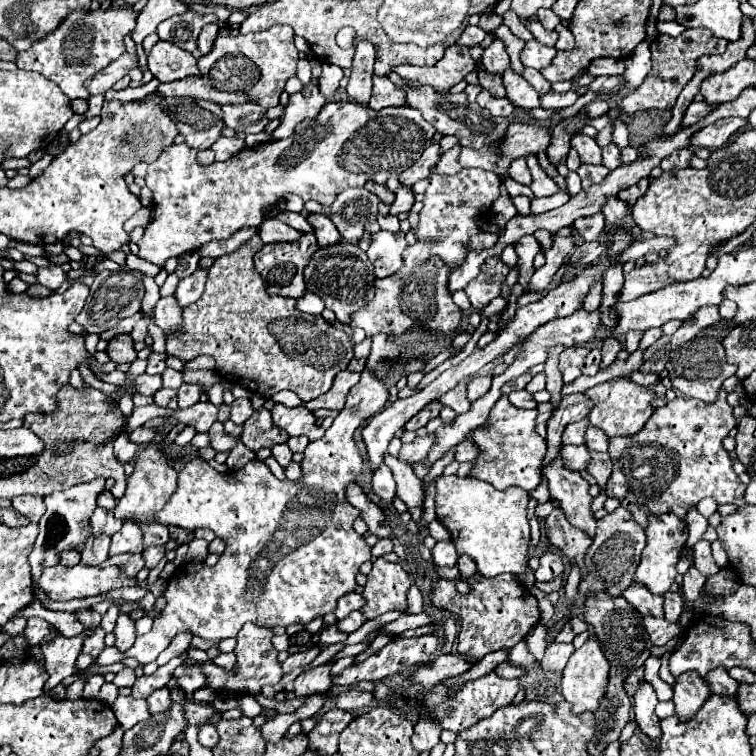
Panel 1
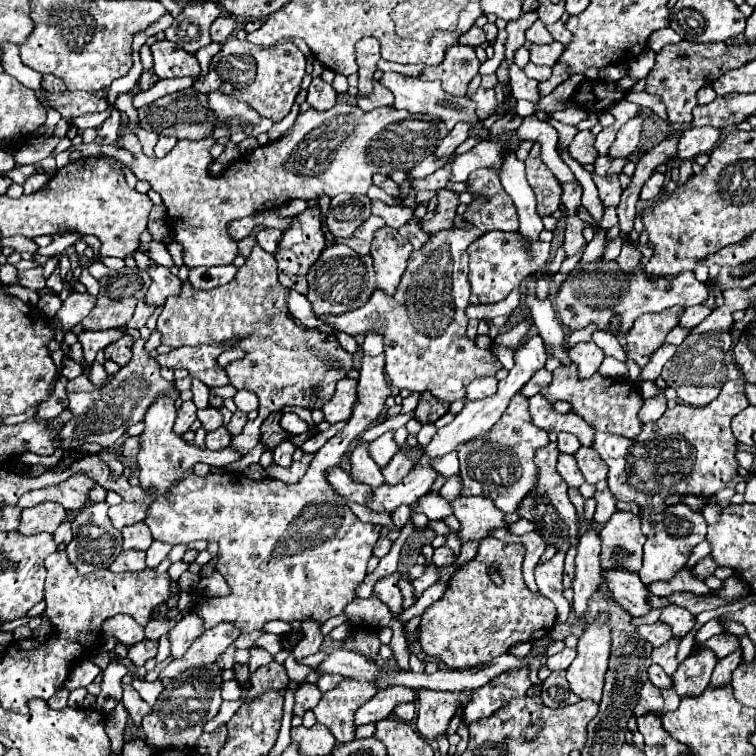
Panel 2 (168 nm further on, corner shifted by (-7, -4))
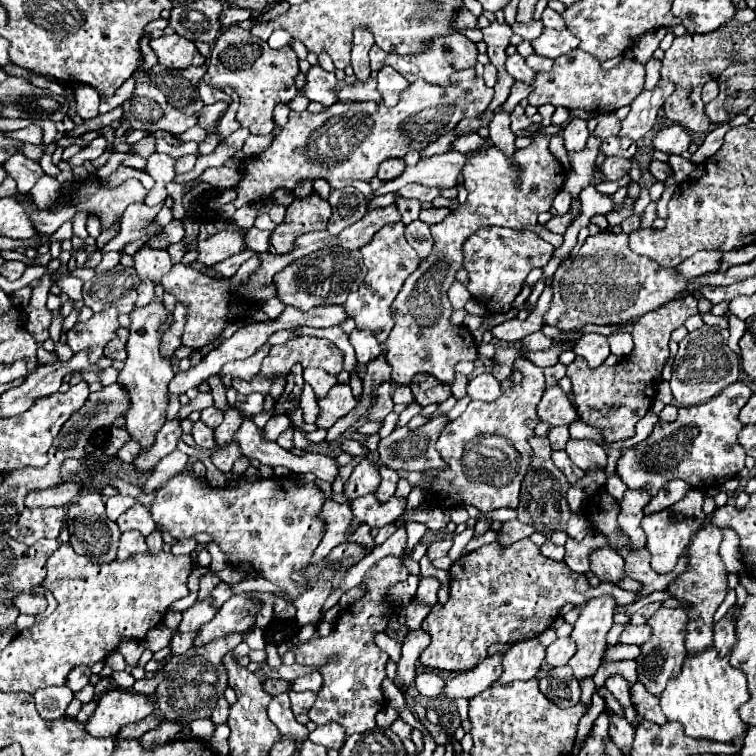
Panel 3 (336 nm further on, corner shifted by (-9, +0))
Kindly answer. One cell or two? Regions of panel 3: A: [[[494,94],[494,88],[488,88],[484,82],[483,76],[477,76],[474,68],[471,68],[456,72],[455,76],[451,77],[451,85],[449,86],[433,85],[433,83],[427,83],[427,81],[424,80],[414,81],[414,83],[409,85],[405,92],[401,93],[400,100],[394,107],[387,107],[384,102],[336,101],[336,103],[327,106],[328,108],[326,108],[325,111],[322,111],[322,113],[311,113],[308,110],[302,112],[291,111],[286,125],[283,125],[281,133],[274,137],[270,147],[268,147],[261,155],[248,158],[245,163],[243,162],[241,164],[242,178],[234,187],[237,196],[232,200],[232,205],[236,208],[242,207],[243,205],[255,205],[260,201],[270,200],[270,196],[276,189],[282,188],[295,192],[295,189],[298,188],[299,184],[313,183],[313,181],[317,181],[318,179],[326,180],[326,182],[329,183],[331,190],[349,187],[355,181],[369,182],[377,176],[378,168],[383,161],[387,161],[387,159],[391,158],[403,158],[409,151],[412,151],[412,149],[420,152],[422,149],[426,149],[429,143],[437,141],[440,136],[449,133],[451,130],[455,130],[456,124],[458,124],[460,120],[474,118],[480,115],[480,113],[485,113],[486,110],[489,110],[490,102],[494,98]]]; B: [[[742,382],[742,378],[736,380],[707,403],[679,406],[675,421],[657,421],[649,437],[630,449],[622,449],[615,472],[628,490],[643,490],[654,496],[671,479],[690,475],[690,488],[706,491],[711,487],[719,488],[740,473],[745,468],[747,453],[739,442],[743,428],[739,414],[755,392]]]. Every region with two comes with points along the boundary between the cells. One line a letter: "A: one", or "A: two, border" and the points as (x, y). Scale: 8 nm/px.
A: one
B: one

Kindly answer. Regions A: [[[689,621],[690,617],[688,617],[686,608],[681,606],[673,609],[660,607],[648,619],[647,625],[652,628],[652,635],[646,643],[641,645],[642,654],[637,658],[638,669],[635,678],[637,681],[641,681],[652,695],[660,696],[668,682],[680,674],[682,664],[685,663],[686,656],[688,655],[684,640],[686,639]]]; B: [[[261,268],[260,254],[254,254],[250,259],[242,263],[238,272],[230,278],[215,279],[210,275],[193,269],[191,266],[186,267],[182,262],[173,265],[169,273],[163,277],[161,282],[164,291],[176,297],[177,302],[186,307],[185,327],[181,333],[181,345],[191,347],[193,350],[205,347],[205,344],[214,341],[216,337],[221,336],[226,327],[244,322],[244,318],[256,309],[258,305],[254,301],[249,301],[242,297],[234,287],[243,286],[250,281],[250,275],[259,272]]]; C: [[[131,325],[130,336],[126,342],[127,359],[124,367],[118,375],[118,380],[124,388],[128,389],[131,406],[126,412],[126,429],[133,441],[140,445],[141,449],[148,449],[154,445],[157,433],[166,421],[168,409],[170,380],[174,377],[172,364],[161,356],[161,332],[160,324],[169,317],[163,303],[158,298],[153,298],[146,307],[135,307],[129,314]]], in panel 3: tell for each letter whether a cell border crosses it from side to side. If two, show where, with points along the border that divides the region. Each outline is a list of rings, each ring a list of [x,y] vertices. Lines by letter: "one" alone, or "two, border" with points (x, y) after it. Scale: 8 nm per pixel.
A: one
B: one
C: one

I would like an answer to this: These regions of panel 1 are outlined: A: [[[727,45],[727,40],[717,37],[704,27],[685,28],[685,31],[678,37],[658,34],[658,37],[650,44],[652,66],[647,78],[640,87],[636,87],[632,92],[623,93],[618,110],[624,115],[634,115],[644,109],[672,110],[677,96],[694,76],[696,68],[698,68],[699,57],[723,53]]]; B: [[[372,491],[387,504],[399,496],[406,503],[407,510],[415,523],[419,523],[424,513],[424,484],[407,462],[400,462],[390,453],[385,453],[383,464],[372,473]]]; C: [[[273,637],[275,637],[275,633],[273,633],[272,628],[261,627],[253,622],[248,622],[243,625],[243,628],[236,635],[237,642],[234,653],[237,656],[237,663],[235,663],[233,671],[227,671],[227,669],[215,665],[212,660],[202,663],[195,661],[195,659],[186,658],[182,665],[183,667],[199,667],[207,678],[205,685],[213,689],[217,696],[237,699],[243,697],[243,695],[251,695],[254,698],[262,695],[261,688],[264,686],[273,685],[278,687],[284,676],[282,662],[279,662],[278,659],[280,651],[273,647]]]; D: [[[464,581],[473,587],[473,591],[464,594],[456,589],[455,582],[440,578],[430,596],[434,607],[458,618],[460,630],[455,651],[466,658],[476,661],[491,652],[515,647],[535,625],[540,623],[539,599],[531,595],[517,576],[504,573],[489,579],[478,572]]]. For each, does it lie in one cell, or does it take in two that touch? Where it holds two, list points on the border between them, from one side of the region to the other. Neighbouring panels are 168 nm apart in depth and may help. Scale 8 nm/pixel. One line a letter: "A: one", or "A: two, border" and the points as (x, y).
A: one
B: two, border (383, 464), (392, 473), (395, 481), (396, 495)
C: one
D: one

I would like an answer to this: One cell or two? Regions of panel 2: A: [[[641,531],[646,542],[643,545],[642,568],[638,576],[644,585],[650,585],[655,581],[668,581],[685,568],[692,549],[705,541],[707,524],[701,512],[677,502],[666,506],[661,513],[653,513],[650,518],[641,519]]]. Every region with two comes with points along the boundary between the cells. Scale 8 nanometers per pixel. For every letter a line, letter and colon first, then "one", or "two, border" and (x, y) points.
A: one

